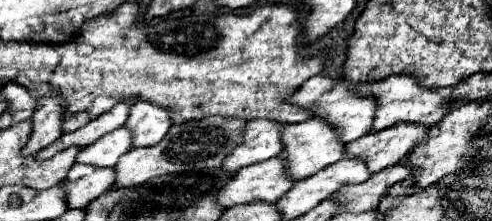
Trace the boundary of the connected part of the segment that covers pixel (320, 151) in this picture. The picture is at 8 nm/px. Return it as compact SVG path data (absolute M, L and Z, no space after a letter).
M313 117L303 123L287 125L283 129L283 143L285 143L285 149L283 149L281 157L287 159L287 163L291 167L289 173L295 179L307 179L311 175L319 173L321 169L325 169L327 165L333 165L345 157L345 143L339 139L339 133L335 131L335 127L331 127L331 123L327 123L321 117Z

